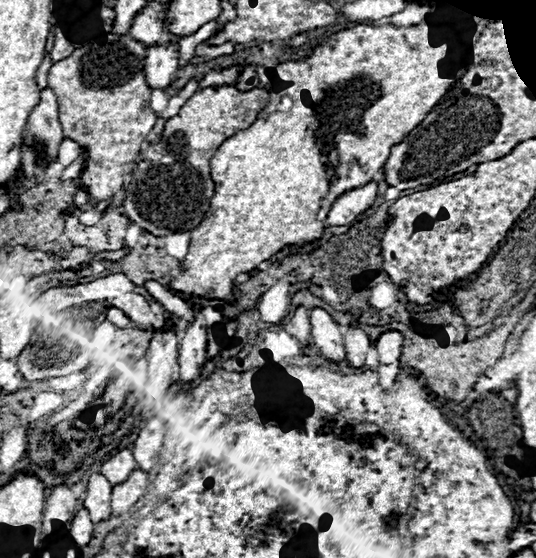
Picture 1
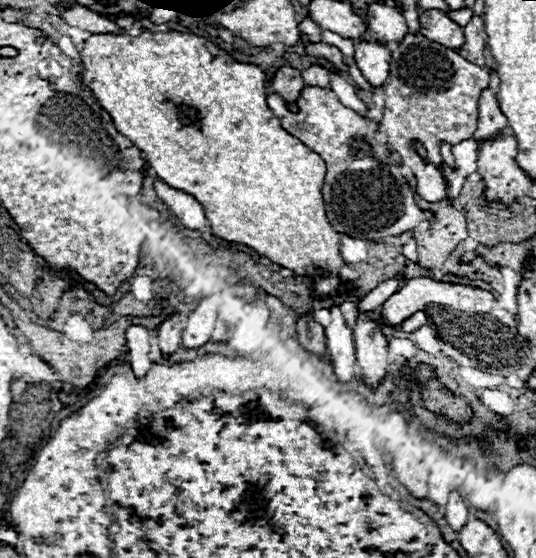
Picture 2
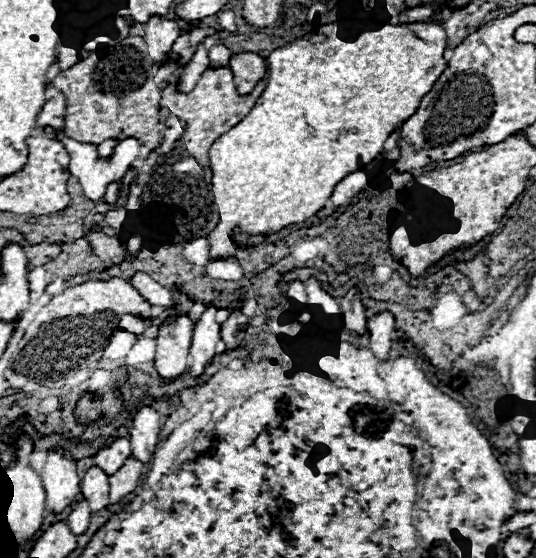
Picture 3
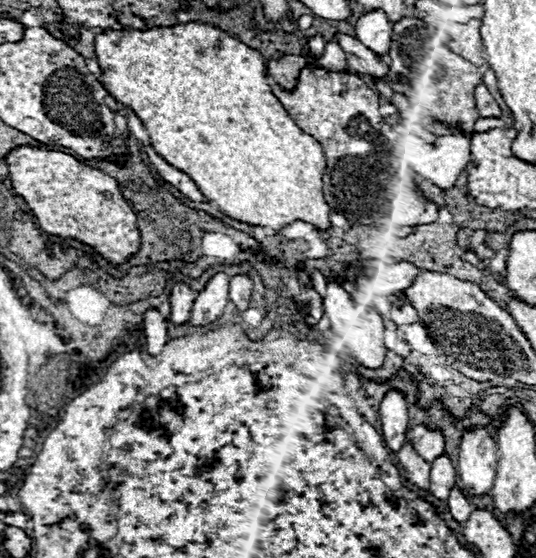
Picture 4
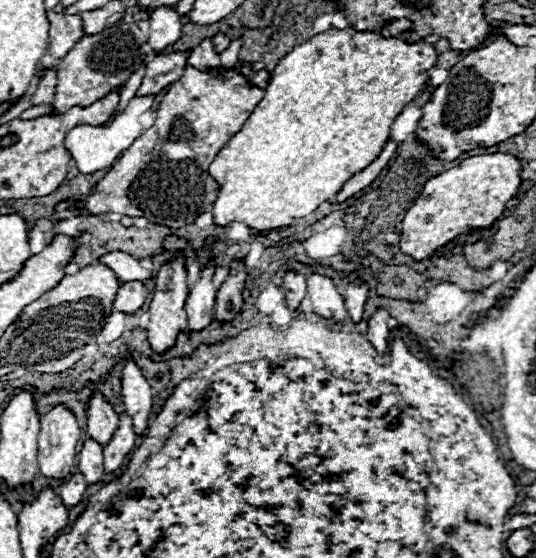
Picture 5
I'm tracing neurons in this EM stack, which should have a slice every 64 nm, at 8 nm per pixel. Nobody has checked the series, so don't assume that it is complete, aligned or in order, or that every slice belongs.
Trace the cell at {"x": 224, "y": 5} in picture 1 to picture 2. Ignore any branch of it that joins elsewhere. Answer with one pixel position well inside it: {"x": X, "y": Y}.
{"x": 311, "y": 33}

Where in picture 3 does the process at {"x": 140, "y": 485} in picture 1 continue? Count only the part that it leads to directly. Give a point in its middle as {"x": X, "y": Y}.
{"x": 123, "y": 482}

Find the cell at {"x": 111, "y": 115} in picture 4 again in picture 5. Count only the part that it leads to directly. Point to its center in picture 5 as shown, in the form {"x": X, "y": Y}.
{"x": 491, "y": 95}

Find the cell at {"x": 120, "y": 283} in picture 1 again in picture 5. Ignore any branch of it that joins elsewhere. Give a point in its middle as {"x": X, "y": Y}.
{"x": 50, "y": 336}

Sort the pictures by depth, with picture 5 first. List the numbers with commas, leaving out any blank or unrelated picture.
5, 4, 3, 2, 1

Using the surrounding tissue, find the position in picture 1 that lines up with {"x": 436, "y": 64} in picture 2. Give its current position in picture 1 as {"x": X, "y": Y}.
{"x": 97, "y": 57}

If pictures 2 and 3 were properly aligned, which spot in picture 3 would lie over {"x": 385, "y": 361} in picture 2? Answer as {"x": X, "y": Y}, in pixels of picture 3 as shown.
{"x": 160, "y": 367}

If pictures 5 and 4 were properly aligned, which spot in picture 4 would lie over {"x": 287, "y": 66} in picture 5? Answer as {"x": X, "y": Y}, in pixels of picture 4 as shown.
{"x": 251, "y": 59}

